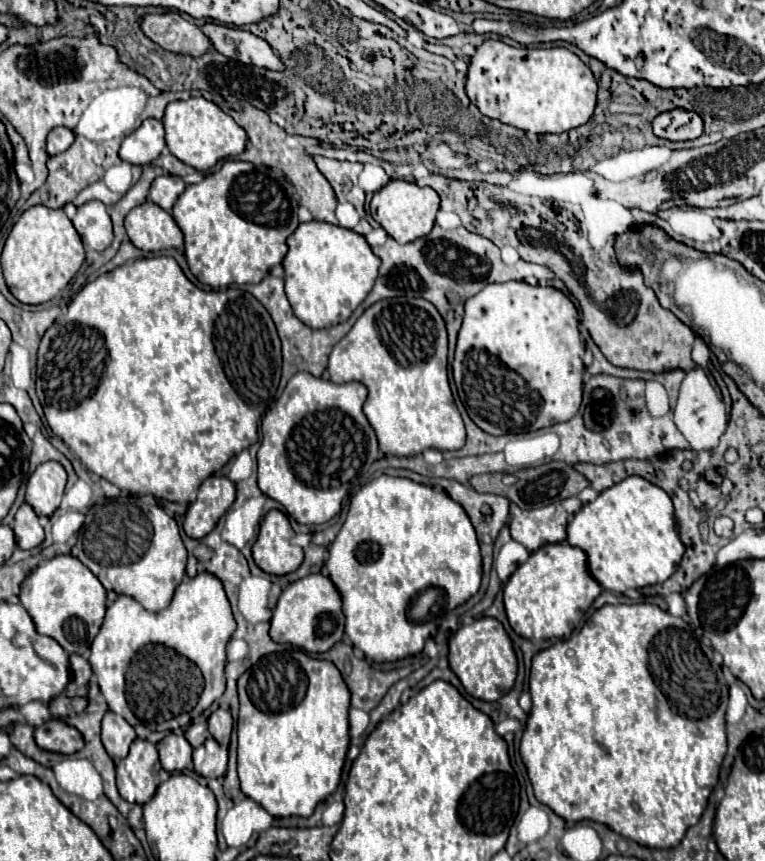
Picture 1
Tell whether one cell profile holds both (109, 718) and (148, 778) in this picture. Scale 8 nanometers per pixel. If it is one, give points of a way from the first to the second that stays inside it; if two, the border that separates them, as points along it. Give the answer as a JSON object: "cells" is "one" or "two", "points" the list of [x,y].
{"cells":"two","points":[[116,763],[120,762],[122,759],[125,759],[128,756],[131,744],[134,742],[134,739],[137,738]]}

